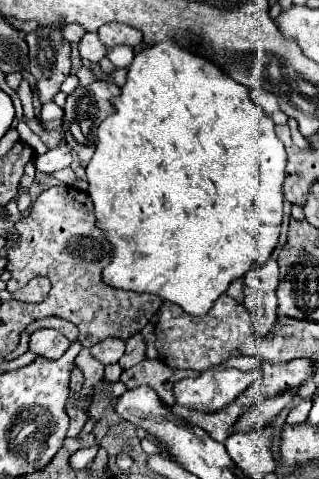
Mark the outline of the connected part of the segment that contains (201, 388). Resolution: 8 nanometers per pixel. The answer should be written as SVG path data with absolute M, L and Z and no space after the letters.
M212 367L200 373L196 379L182 379L174 385L176 403L200 413L216 413L228 403L236 401L256 379L260 369L242 373L234 367Z

